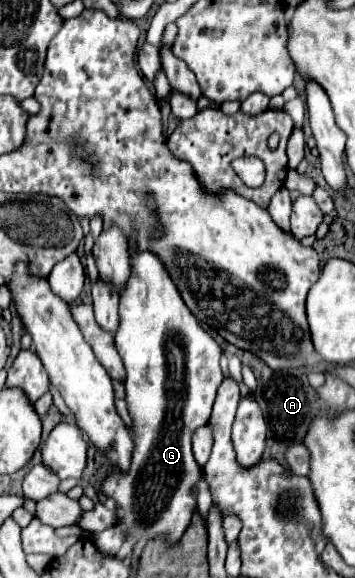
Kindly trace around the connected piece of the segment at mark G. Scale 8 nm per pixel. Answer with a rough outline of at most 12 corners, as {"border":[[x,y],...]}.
{"border":[[130,235],[114,339],[130,471],[102,489],[140,555],[176,543],[222,347]]}

